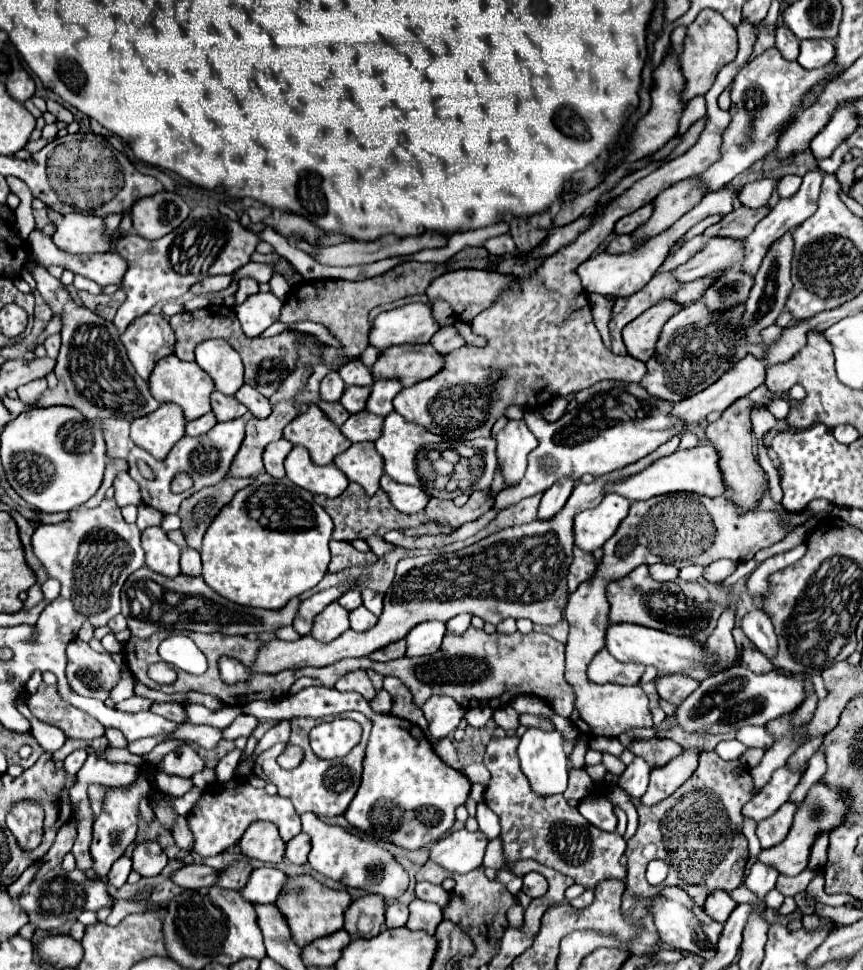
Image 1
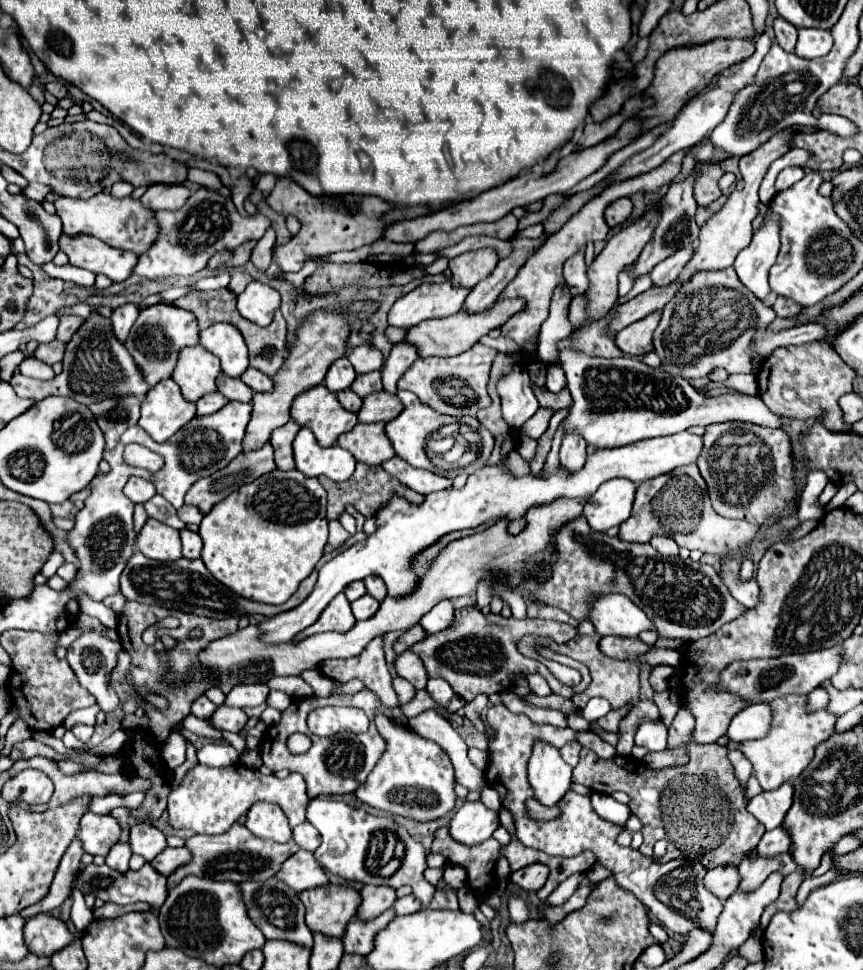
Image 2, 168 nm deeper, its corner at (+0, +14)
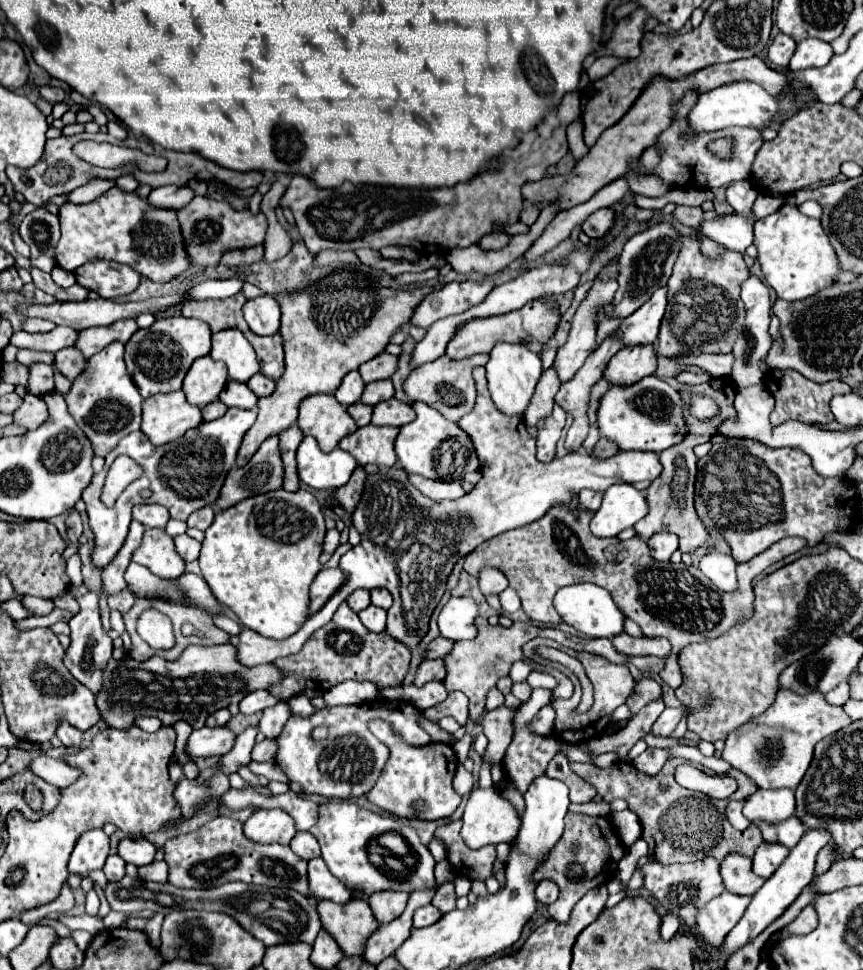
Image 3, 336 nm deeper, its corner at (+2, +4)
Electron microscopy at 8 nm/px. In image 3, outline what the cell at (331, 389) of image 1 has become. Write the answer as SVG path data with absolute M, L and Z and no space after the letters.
M352 370L352 372L348 372L348 374L344 376L344 380L340 382L338 390L334 392L334 398L336 398L342 406L350 406L350 404L354 404L354 402L360 400L364 386L366 386L366 384L362 382L360 374L358 374L356 370Z

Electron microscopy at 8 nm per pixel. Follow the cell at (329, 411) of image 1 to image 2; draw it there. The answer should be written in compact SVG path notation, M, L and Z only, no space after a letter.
M342 390L342 392L338 392L336 396L338 396L340 404L342 404L346 410L350 410L350 412L358 412L358 410L362 408L362 398L356 396L352 390Z

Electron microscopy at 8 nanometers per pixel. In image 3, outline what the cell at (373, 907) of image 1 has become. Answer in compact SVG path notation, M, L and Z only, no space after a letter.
M374 892L368 898L368 904L372 908L374 918L380 924L388 924L396 916L400 916L400 912L404 910L406 900L408 900L406 892Z

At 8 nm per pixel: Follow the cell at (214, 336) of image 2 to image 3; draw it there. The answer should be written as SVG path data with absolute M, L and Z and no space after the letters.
M222 330L212 334L212 360L222 360L228 366L228 376L236 382L246 382L258 372L258 360L250 342L238 330Z

